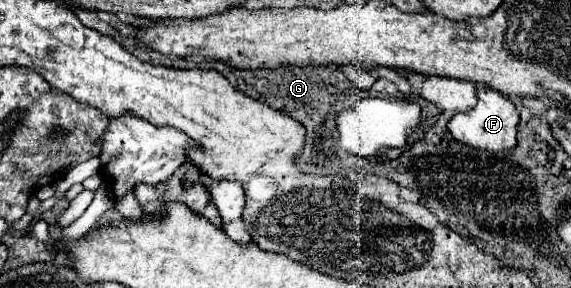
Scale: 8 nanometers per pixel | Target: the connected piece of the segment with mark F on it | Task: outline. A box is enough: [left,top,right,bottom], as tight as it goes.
[448,84,520,152]

